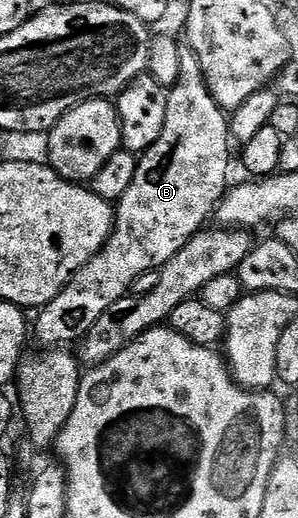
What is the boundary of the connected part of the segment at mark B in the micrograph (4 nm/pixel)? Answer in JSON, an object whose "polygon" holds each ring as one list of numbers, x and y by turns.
{"polygon":[[187,44,181,45,180,48,180,71,178,72,178,80,174,80,172,86,167,87,168,99,166,100,166,124,162,124,162,136,158,136,158,140,154,140,154,144,143,154,139,155,136,171,134,172,134,181,130,184,130,188,126,188,126,192,120,201,115,203,114,217,112,219,112,235,106,240,106,244,101,250,81,268,78,273,71,278,66,284,66,288,62,288,62,292,58,292,58,296,54,296,54,300,50,300,50,304,46,304,39,311,40,314,34,318,34,338,41,342,44,348,64,348,72,342,79,343,80,339,86,336,86,332,90,332,90,328,94,328,94,324,98,321,98,316,102,316,102,312,106,312,106,308,110,308,110,304,114,304,118,300,129,297,134,280,138,280,138,276,142,276,151,270,159,272,162,267,171,260,172,257,178,256,178,252,182,252,182,248,186,248,186,244,193,238,199,230,205,229,207,218,211,219,216,213,216,207,223,200,226,191,229,189,228,182,228,157,231,156,232,150,228,147,230,143,230,118,214,100,214,96,210,92,210,88,206,84,202,76,202,70,198,64,197,57]]}

